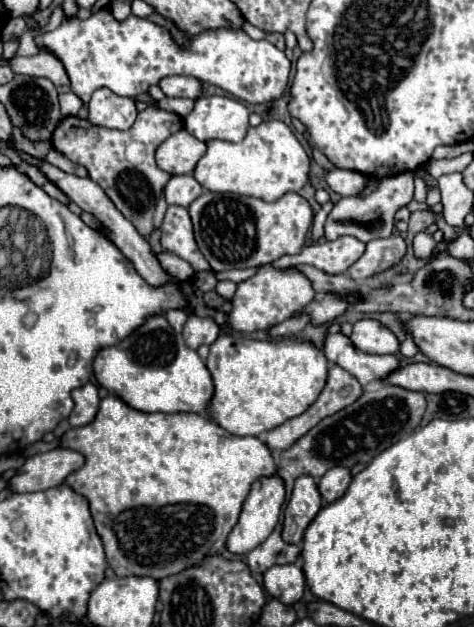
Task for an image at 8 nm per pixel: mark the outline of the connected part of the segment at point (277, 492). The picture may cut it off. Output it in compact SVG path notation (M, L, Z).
M277 475L267 477L267 479L265 477L257 479L251 487L251 493L247 495L247 499L243 503L243 511L239 515L237 525L231 529L231 533L227 537L227 551L233 555L247 555L251 549L261 545L271 535L275 525L279 523L283 501L285 501L285 487Z

